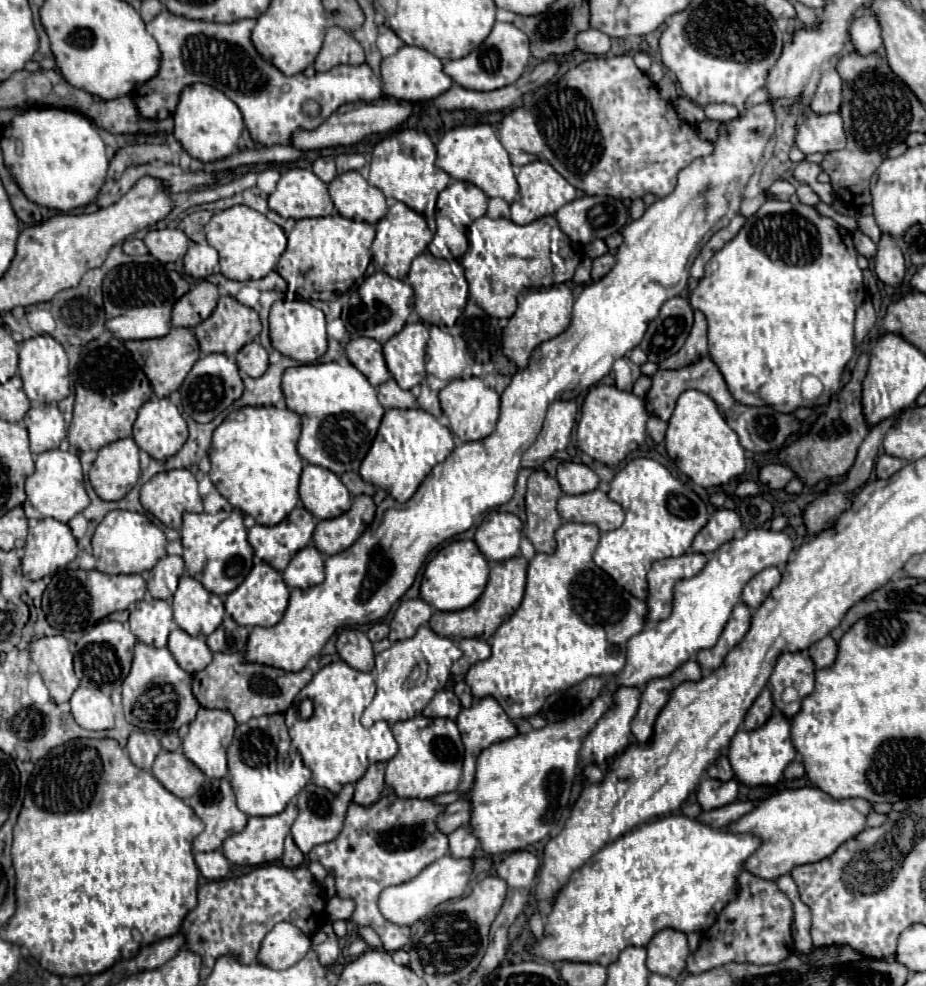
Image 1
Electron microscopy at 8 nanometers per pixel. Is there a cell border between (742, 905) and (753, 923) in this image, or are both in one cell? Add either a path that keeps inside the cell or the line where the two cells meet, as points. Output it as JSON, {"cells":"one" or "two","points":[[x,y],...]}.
{"cells":"one","points":[[751,914]]}

